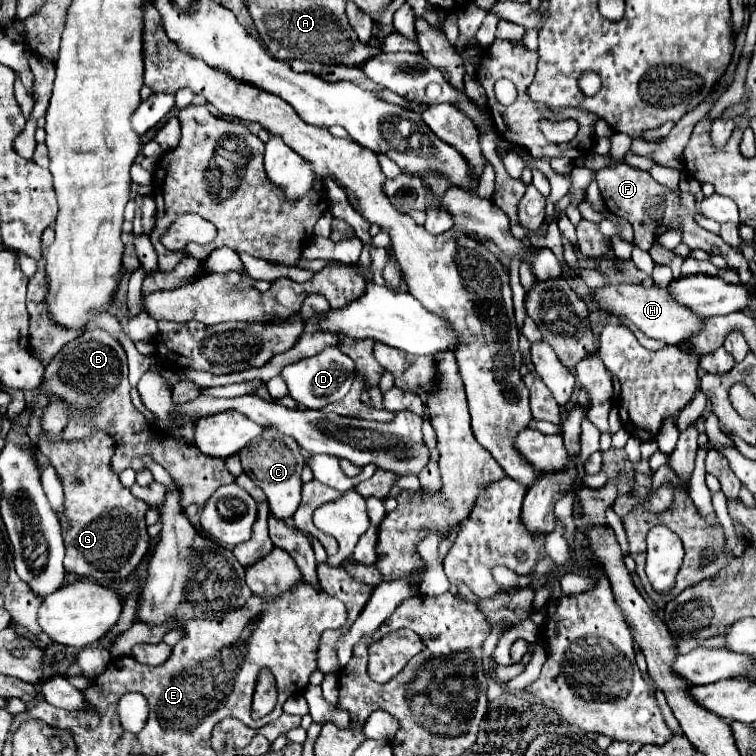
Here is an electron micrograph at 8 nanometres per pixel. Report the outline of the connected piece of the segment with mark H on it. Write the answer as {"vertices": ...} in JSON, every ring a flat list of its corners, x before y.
{"vertices":[[606,284,602,290,594,294,594,300,604,308,614,312,616,316,630,318,646,336,664,340,668,344,680,344,690,340,694,334,698,334,704,328,704,318,694,314,690,308,682,306,680,302,674,302,670,298,670,292,666,288,644,288,636,284]]}

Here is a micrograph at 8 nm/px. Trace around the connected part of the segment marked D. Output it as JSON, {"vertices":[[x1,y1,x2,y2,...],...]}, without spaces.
{"vertices":[[330,346,330,348,326,348,324,352,320,352,312,358,304,358,300,362,286,366,282,370,282,378,288,384,290,396,298,404,304,404,312,410,320,410,330,402,342,400,348,394,352,382,356,380,356,374,354,374,354,362,346,354,342,354,336,346]]}

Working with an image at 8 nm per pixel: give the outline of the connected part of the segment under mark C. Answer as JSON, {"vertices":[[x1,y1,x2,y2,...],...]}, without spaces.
{"vertices":[[268,432,256,442,250,442,250,446,244,446,240,450,240,462,244,468,244,474,248,474,254,484,258,484,264,494,268,496,268,504,272,508,272,514,278,520,290,520,296,508,300,506,302,498,302,468,304,468,304,458,300,454,298,442,294,438,280,434,280,432]]}

